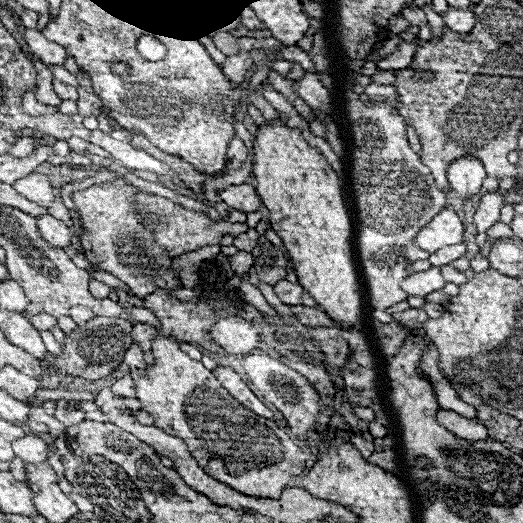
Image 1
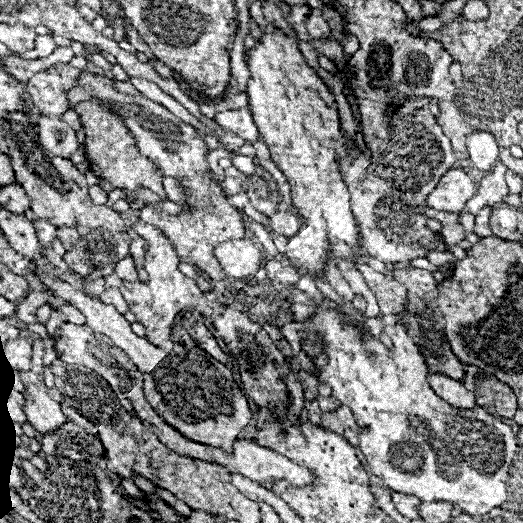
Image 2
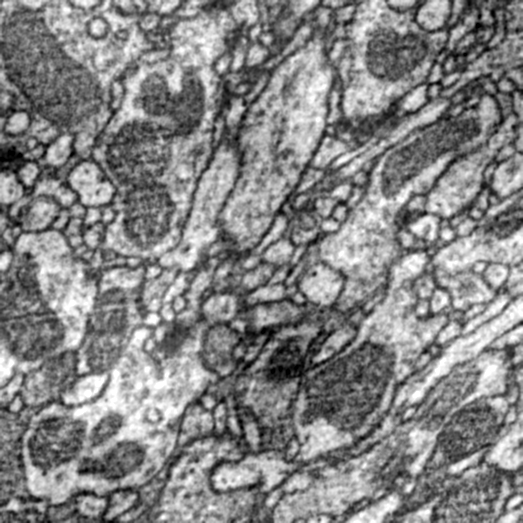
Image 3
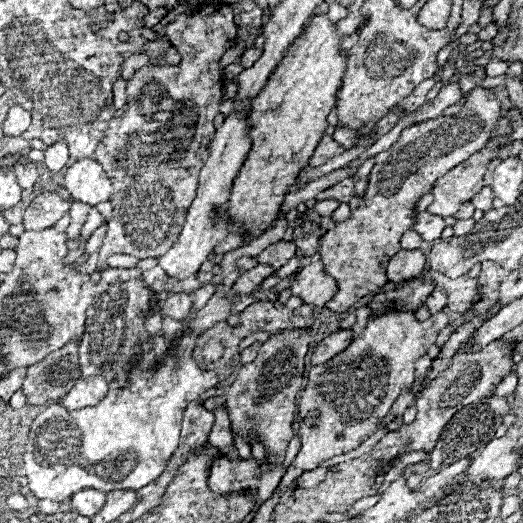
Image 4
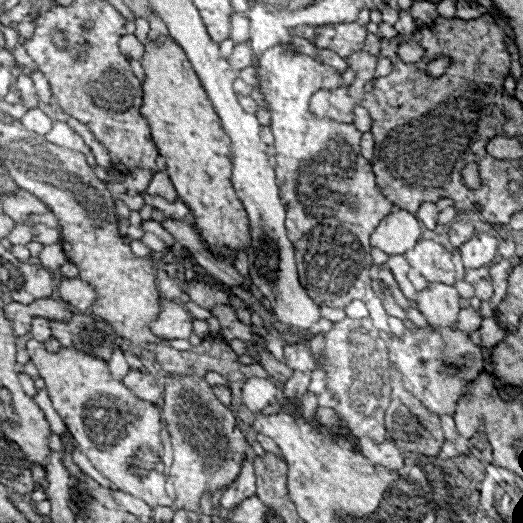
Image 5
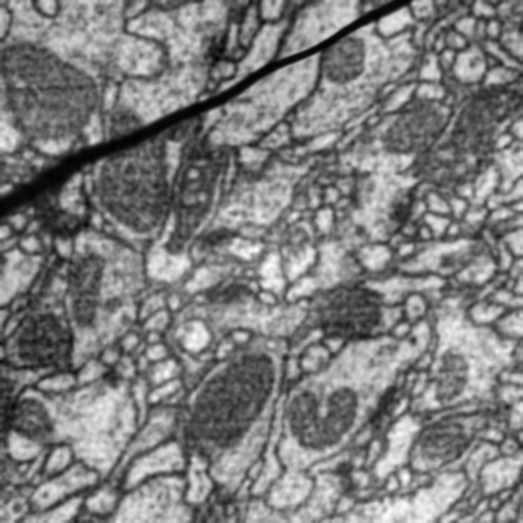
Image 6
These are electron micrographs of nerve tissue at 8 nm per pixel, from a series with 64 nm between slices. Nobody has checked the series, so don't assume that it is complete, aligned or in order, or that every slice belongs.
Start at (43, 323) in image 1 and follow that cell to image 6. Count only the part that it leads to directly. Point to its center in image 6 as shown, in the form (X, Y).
(484, 313)

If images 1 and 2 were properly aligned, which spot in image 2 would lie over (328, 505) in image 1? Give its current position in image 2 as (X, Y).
(274, 459)

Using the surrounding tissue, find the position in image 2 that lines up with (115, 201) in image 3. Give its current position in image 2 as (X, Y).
(428, 205)

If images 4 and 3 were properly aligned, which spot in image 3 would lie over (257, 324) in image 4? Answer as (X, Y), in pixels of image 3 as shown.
(257, 324)

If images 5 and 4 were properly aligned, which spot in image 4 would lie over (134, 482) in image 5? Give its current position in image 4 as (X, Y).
(330, 447)

